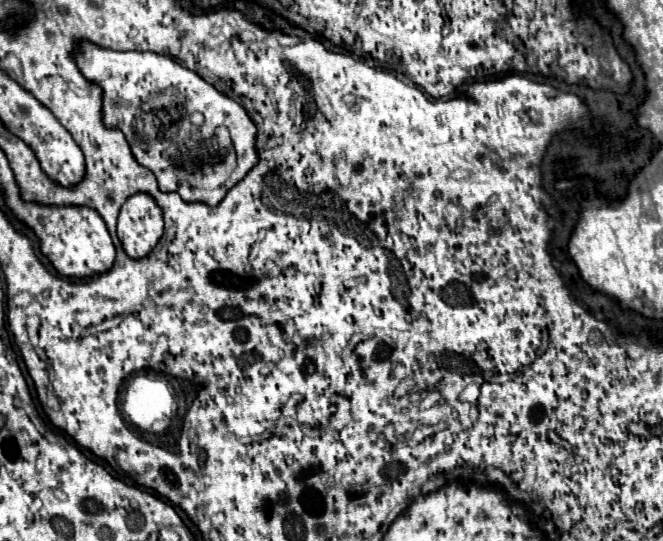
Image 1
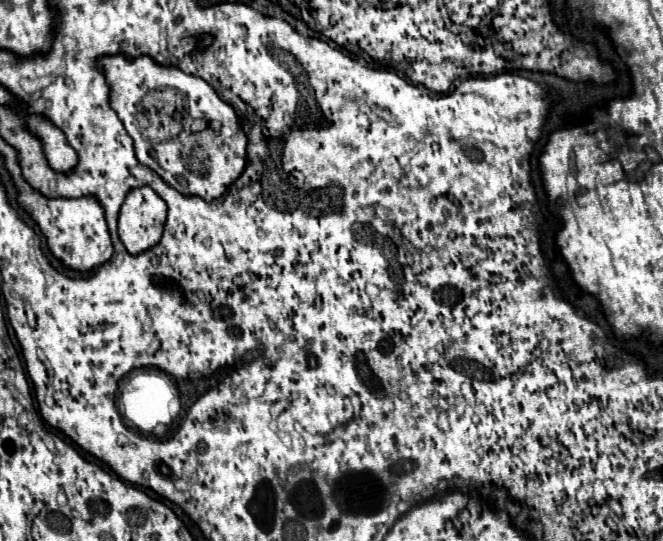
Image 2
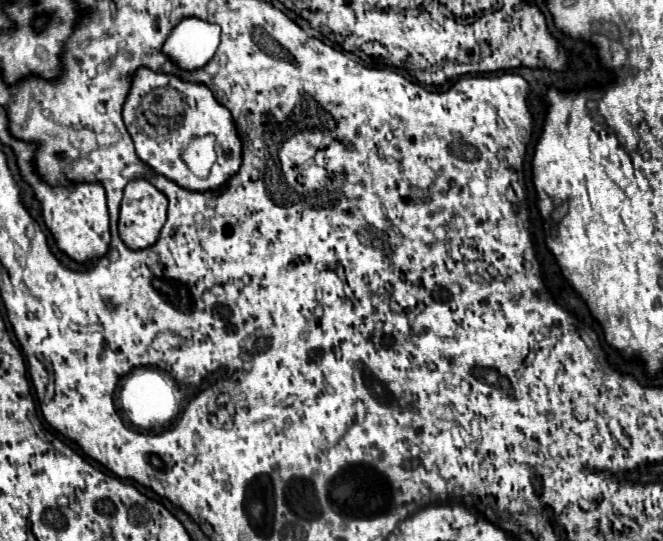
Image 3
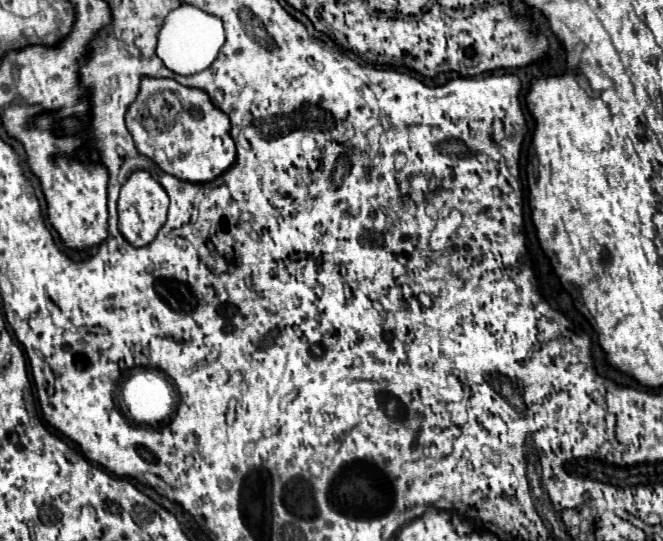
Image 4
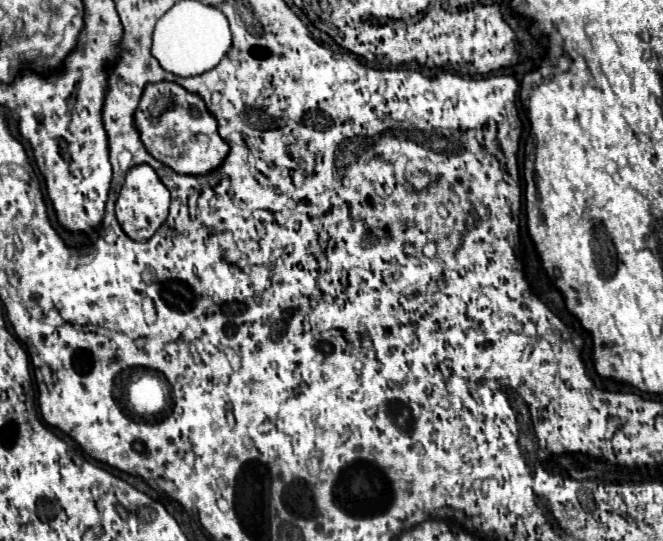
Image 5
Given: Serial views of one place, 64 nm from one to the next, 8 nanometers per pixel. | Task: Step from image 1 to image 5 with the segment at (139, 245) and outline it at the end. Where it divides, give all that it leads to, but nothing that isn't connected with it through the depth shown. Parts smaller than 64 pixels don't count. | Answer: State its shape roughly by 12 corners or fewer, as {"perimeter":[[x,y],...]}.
{"perimeter":[[130,168],[116,218],[134,240],[164,224],[170,192],[152,170]]}

